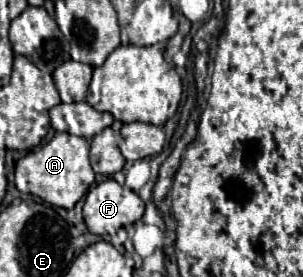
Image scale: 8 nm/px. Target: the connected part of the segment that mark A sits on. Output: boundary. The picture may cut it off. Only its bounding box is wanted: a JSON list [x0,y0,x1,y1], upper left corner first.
[16,132,94,210]

